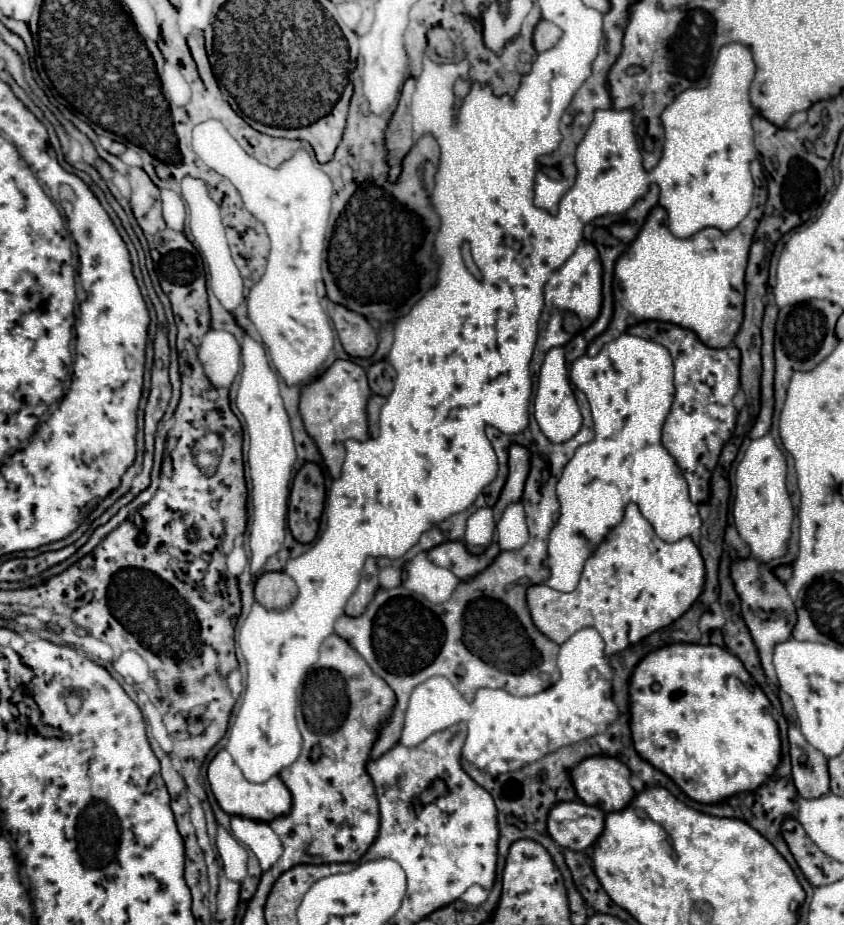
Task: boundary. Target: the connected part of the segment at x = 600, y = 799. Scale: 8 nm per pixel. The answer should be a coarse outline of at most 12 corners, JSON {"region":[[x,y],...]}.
{"region":[[593,756],[569,772],[577,796],[603,812],[635,796],[617,758]]}

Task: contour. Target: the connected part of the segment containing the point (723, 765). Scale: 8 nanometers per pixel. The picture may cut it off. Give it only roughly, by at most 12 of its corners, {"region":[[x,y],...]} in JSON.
{"region":[[727,648],[631,676],[635,750],[695,802],[781,762],[771,702]]}

